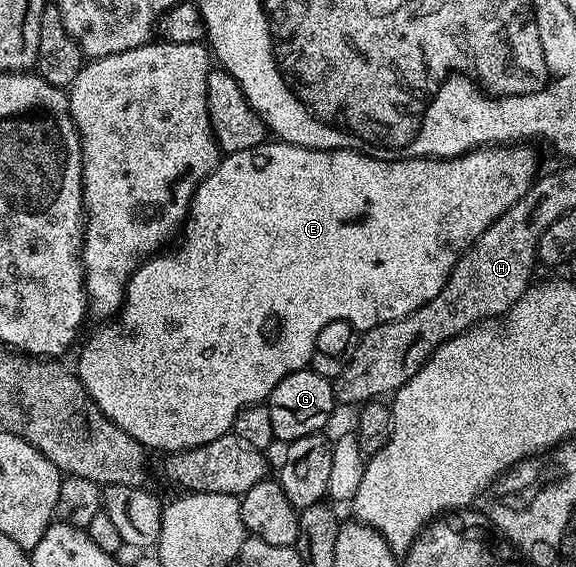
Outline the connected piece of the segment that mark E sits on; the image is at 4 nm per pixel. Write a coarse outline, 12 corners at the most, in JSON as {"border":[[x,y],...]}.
{"border":[[499,143],[225,154],[76,364],[132,439],[233,430],[322,329],[436,299]]}

